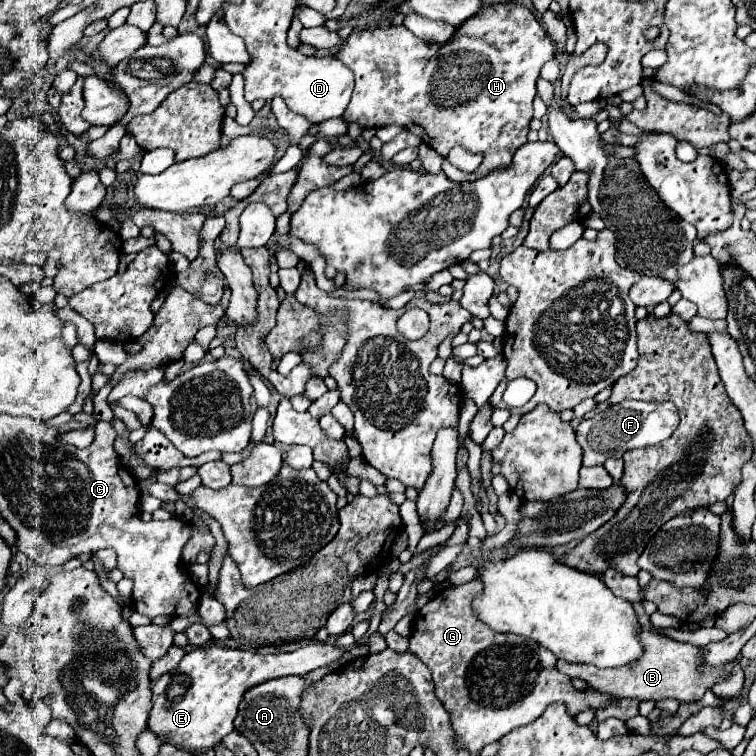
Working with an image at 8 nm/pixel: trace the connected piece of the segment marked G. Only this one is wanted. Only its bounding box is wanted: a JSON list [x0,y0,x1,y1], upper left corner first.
[409,581,613,755]

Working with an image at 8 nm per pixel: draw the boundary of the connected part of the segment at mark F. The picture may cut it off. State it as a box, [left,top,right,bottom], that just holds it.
[577,401,679,465]

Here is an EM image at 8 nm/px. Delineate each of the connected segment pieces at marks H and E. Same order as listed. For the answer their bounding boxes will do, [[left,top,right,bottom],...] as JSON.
[[299,3,555,182],[149,643,341,749]]

